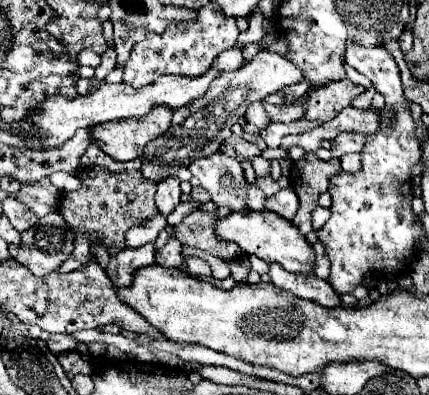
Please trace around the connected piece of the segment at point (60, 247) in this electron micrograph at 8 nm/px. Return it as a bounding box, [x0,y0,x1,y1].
[16,212,74,276]

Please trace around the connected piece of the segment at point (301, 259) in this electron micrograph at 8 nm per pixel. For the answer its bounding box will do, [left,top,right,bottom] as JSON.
[216,210,316,274]

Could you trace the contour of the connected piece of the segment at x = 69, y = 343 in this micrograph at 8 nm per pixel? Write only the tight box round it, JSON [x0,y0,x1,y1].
[46,336,78,354]

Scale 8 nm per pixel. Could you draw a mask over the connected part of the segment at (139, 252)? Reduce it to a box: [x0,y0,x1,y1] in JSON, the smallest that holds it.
[106,242,156,290]

